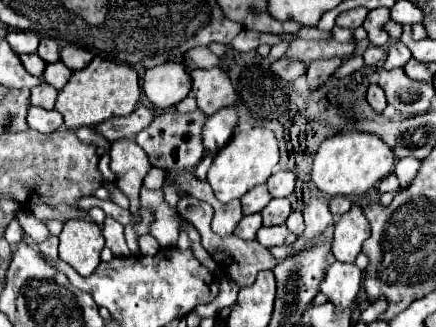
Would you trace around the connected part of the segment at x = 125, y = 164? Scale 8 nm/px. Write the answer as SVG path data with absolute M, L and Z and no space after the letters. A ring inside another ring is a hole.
M118 139L110 149L110 169L116 173L118 189L130 197L130 213L138 213L138 191L142 187L142 179L152 167L146 151L134 143L134 139ZM132 141L132 143L126 143Z

